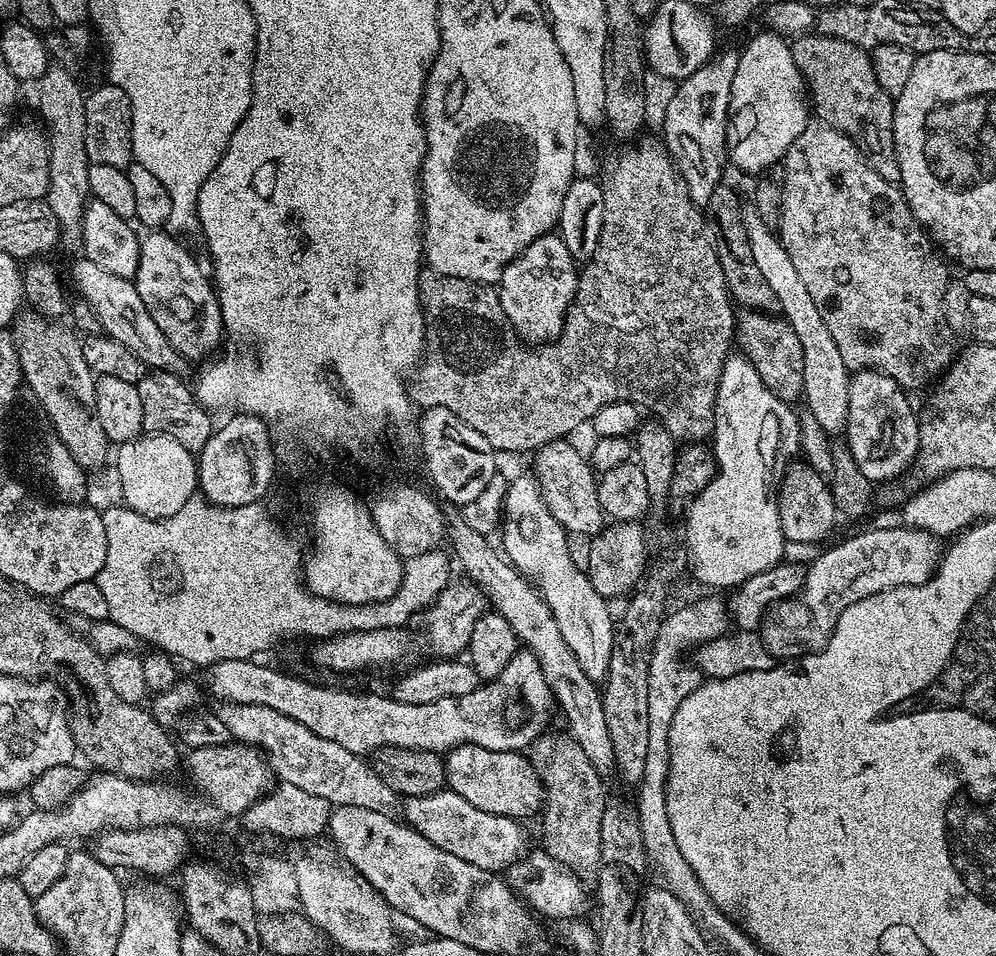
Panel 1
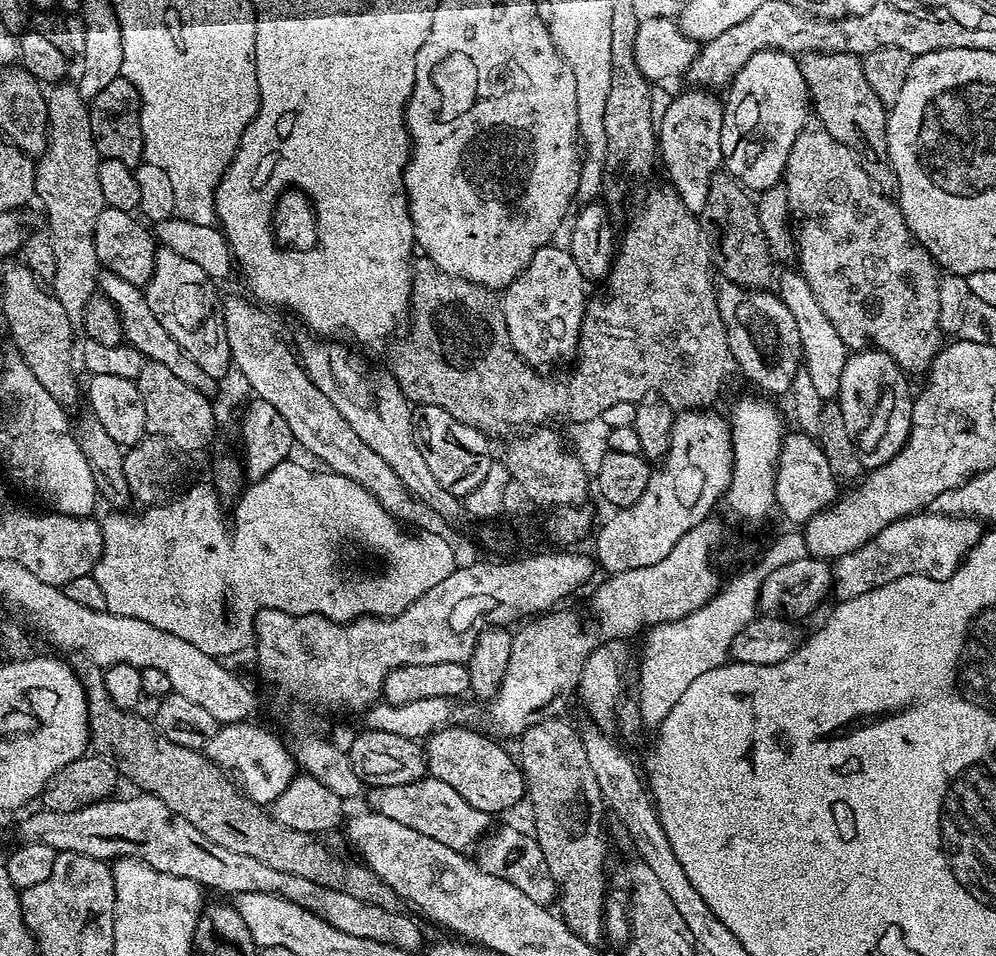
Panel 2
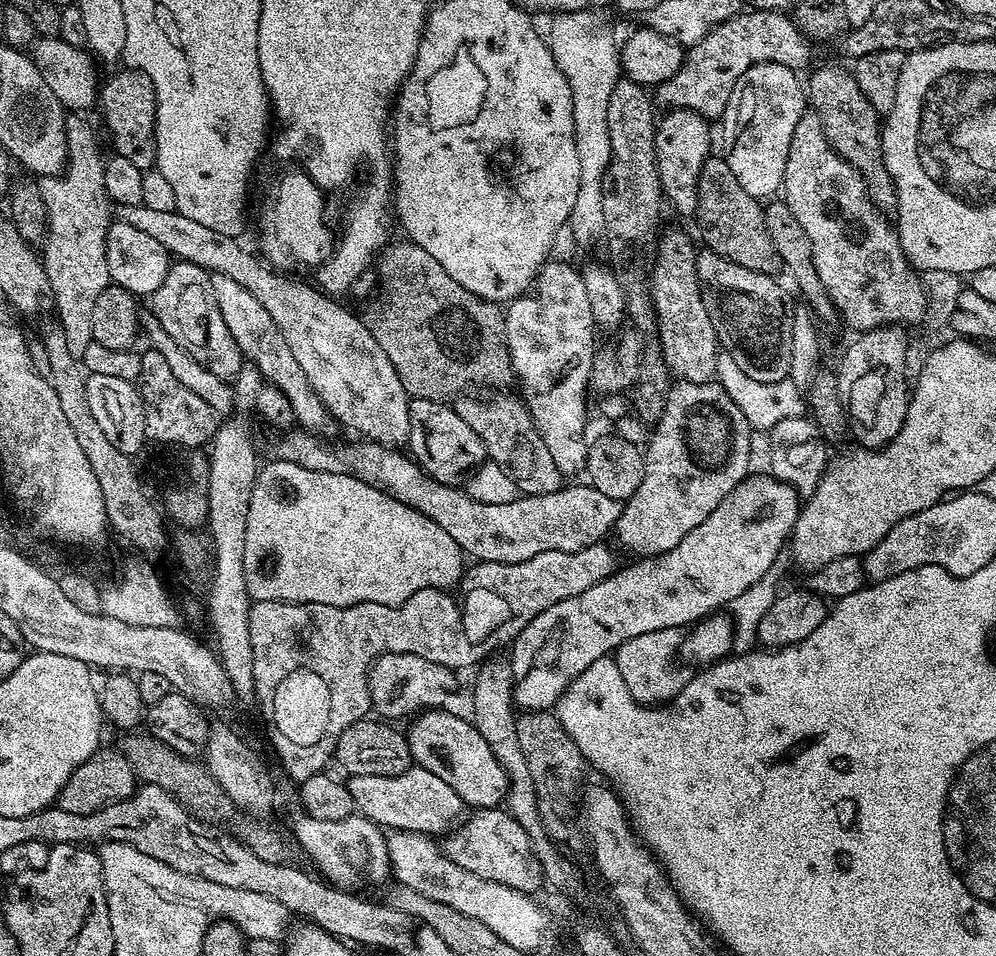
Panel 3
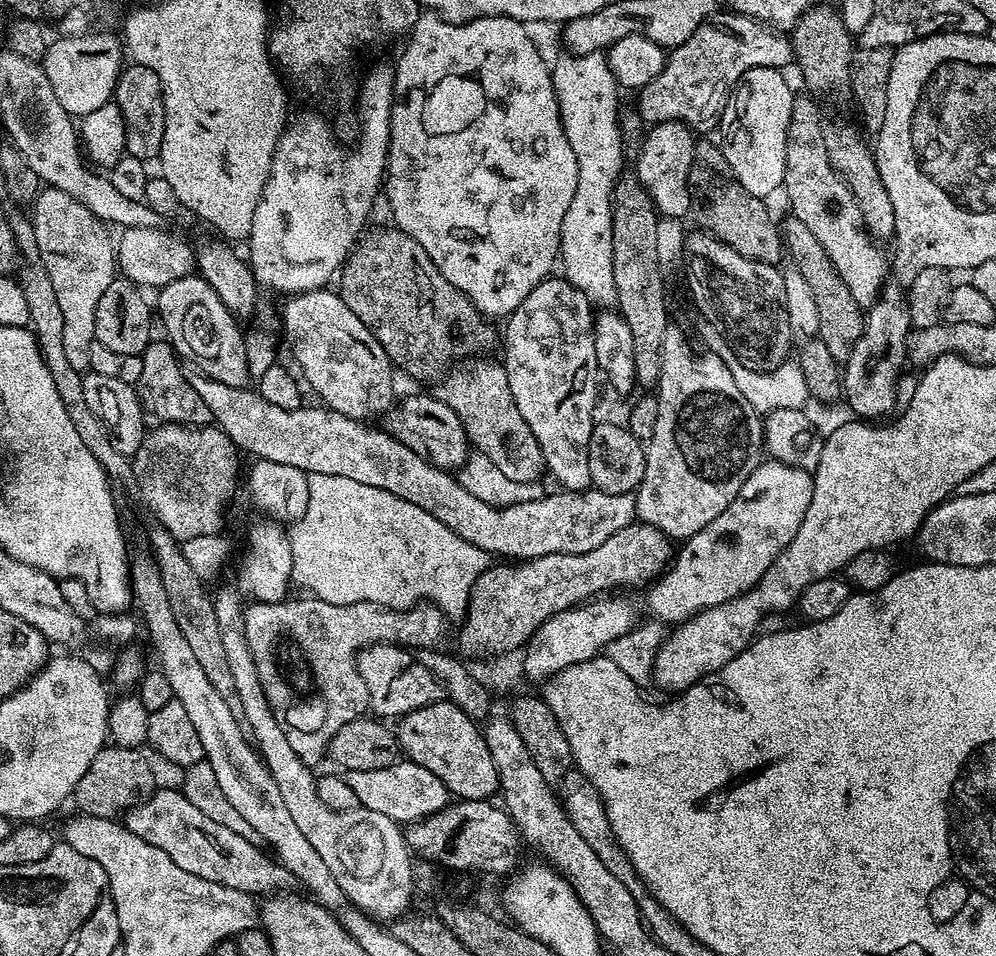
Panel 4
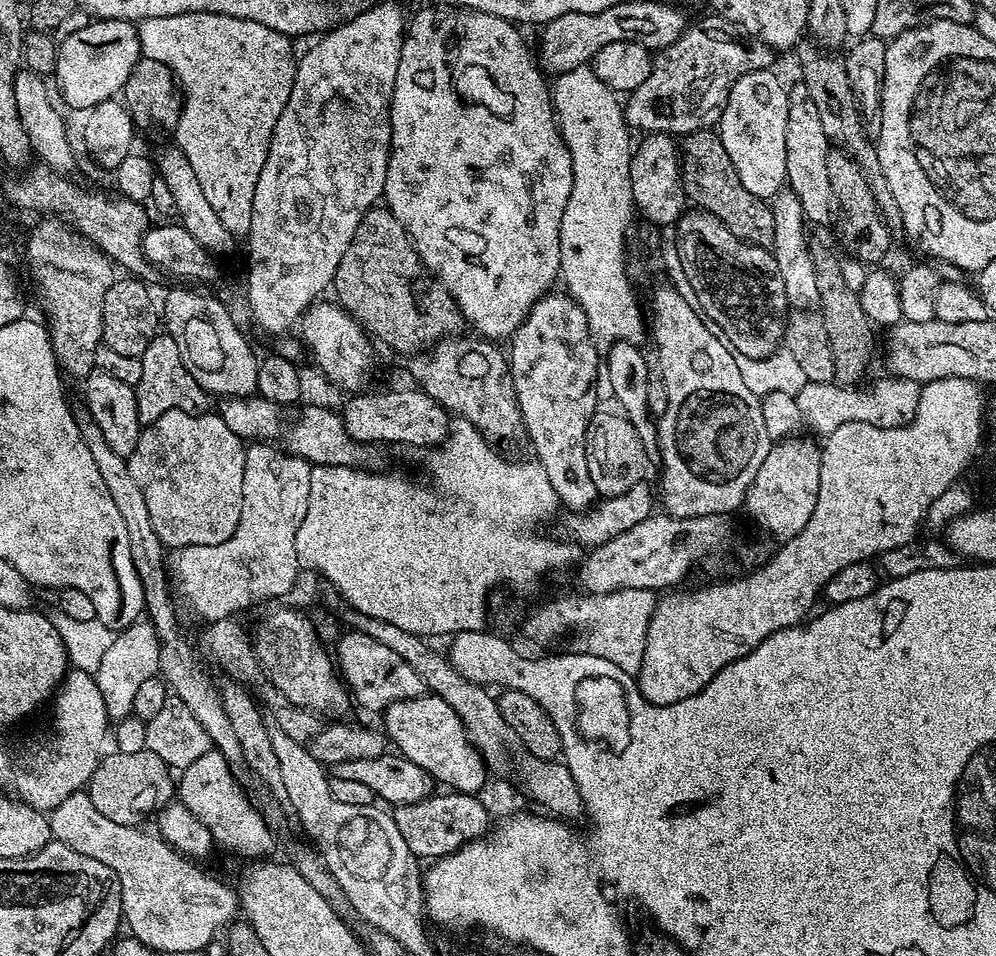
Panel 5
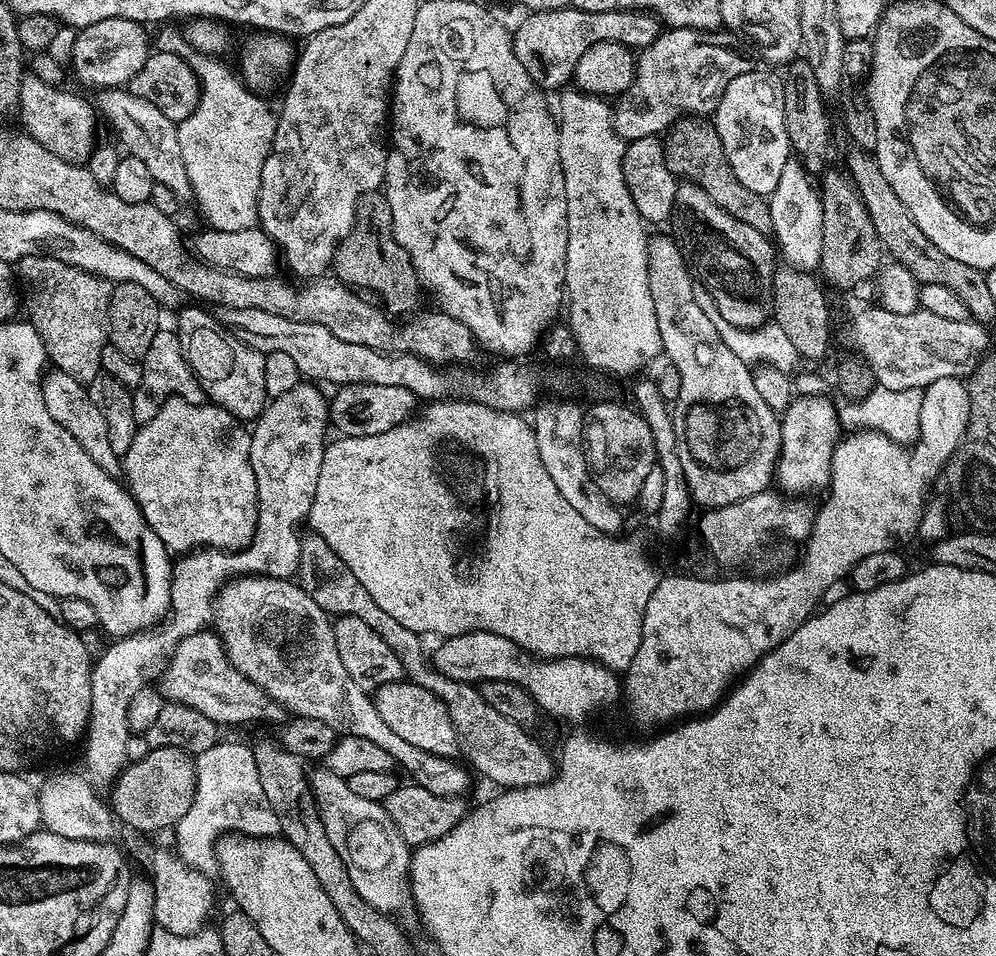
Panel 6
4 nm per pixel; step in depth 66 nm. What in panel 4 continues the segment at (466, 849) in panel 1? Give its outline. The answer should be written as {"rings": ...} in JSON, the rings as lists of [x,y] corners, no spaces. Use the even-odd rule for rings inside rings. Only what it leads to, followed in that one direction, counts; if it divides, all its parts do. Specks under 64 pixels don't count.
{"rings":[[[407,758],[397,759],[395,764],[382,766],[380,770],[347,770],[342,778],[346,786],[358,794],[361,808],[384,814],[400,826],[426,818],[450,802],[450,793],[442,778],[438,778],[438,774],[430,774],[426,766],[418,766]]]}

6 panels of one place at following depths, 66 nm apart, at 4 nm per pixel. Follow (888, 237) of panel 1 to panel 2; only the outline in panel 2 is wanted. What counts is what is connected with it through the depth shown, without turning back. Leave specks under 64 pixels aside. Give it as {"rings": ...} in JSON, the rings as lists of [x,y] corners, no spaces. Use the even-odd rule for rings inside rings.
{"rings":[[[815,118],[809,119],[808,123],[802,126],[798,138],[794,138],[790,158],[784,167],[782,183],[788,192],[788,205],[792,211],[794,221],[798,249],[798,270],[806,278],[810,290],[814,290],[814,298],[818,298],[818,306],[822,306],[826,318],[830,318],[834,330],[838,330],[838,338],[842,338],[842,342],[849,350],[877,348],[880,352],[890,354],[890,358],[894,358],[894,362],[898,367],[904,369],[905,373],[927,373],[928,367],[932,364],[932,359],[940,353],[942,347],[942,333],[938,322],[938,286],[940,285],[942,272],[936,261],[932,259],[931,254],[912,239],[899,203],[891,195],[879,192],[872,185],[866,170],[862,170],[862,166],[854,153],[845,144],[838,142],[838,138],[833,138],[830,135],[830,130],[826,130],[826,126],[822,126],[822,122]]]}

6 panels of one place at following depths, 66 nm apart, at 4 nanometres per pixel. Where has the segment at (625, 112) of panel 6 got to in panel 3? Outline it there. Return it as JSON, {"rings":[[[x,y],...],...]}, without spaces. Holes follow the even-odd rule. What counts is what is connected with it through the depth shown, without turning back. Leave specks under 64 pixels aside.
{"rings":[[[741,10],[731,20],[722,22],[702,42],[691,45],[685,51],[682,66],[678,66],[678,72],[666,83],[659,85],[654,92],[654,100],[657,105],[665,104],[665,109],[685,108],[705,118],[723,117],[726,106],[730,102],[730,94],[736,83],[755,64],[774,62],[793,70],[800,70],[803,64],[811,65],[813,41],[803,36],[798,30],[795,19],[784,12],[771,12],[770,10]]]}

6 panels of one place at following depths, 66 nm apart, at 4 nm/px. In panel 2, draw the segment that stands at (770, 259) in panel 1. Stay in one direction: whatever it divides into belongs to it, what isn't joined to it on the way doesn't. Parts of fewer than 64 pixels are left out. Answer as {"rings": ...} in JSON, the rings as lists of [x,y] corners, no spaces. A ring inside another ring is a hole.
{"rings":[[[784,270],[781,276],[779,273],[778,295],[790,310],[790,314],[794,314],[794,322],[798,325],[802,364],[809,372],[816,391],[824,402],[839,397],[842,366],[846,366],[848,361],[849,348],[844,345],[842,338],[838,338],[838,330],[834,330],[830,318],[826,318],[822,306],[818,306],[818,298],[814,298],[814,290],[810,290],[806,278],[799,270]]]}

